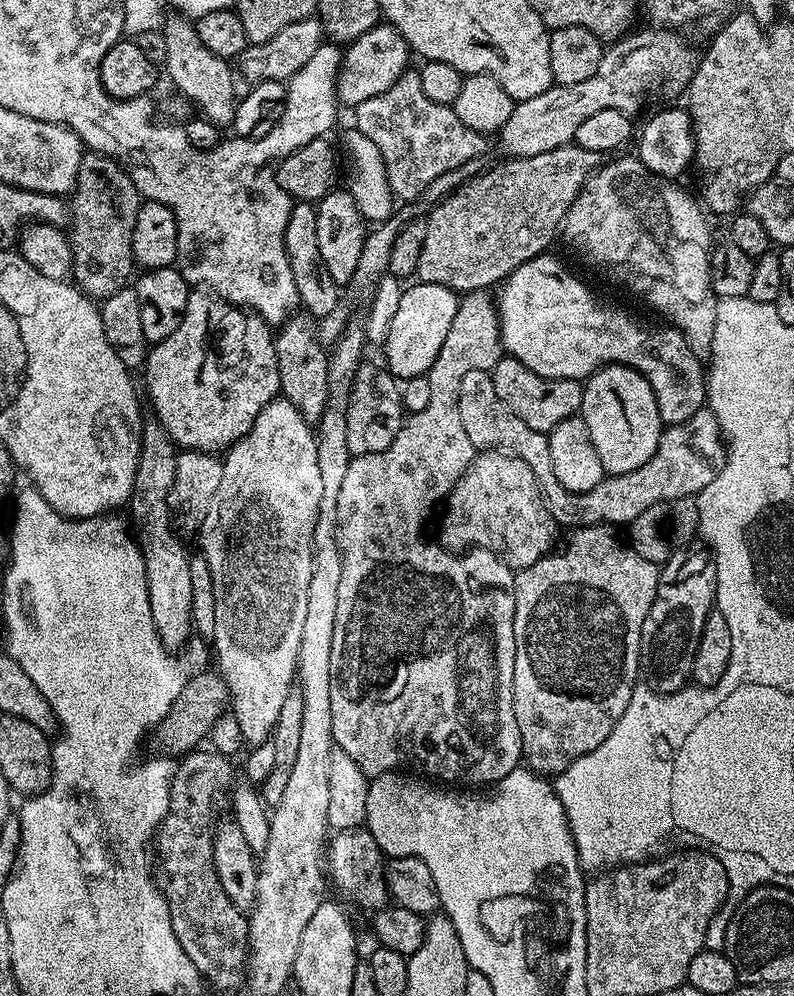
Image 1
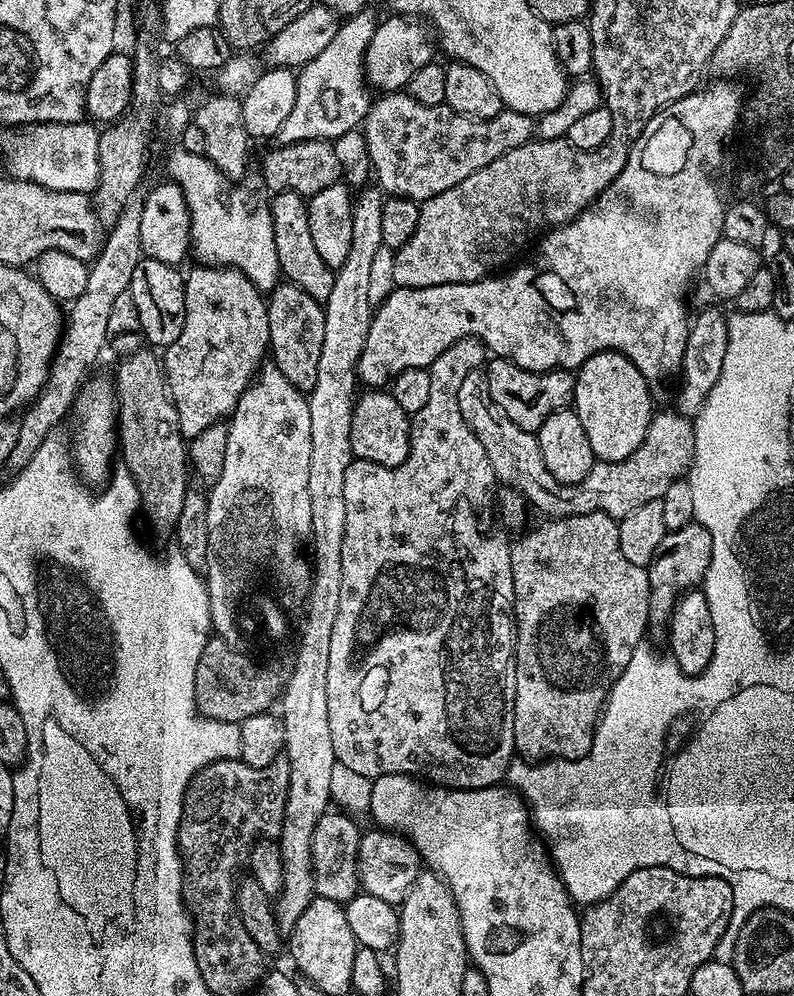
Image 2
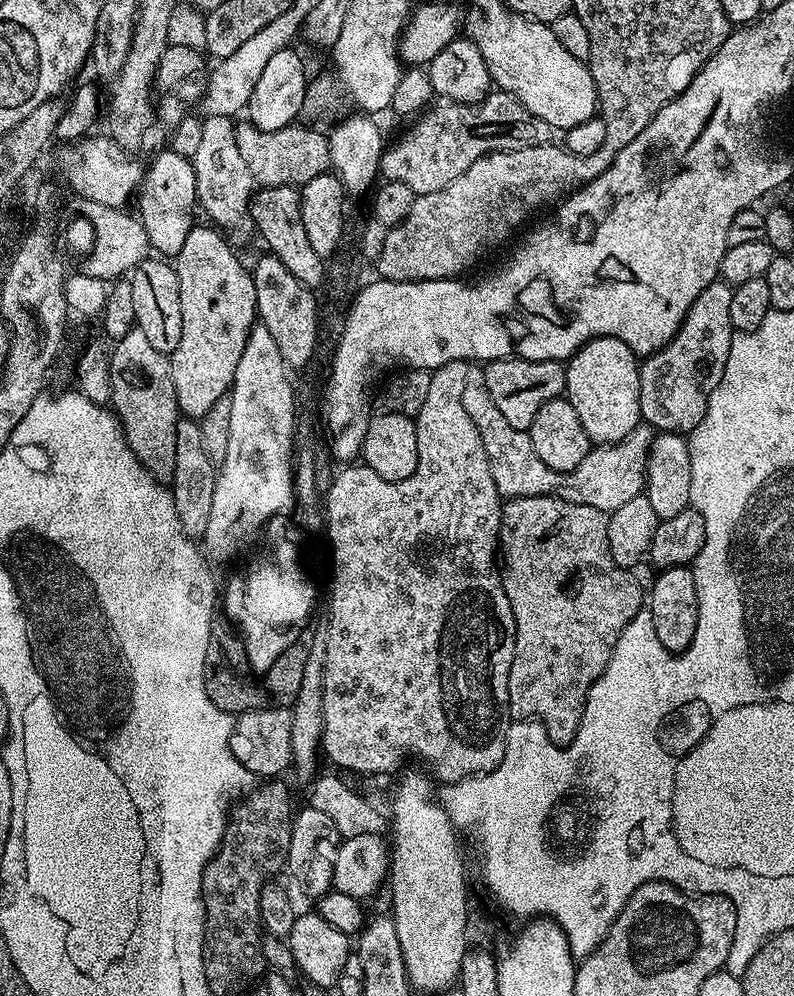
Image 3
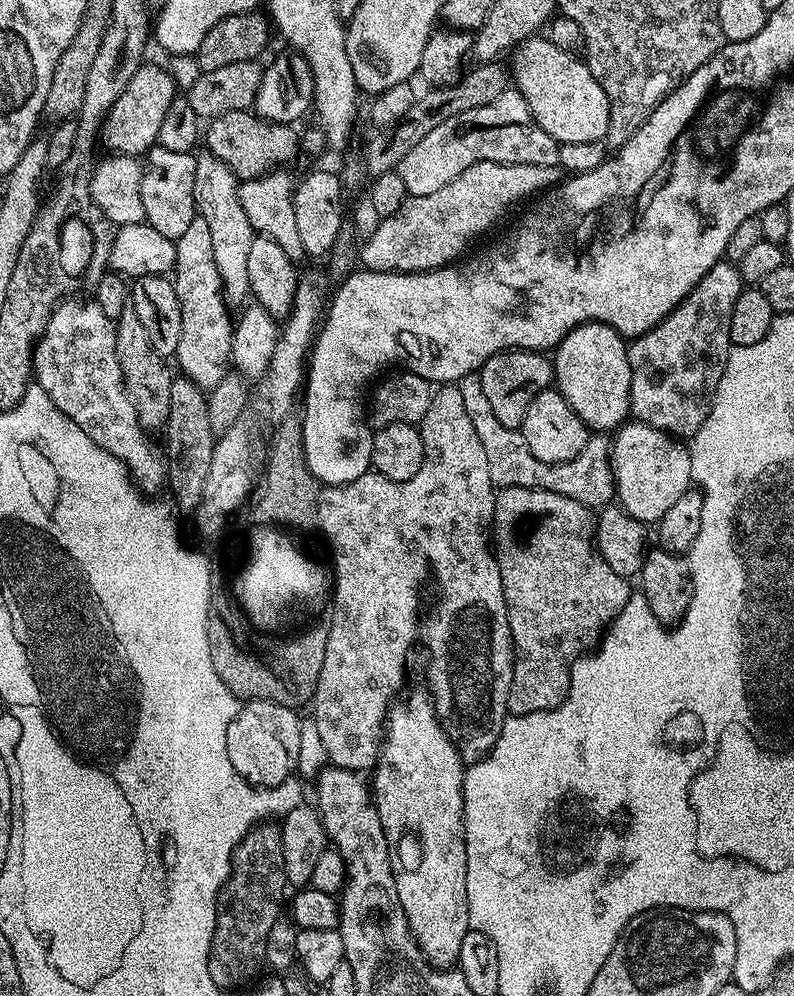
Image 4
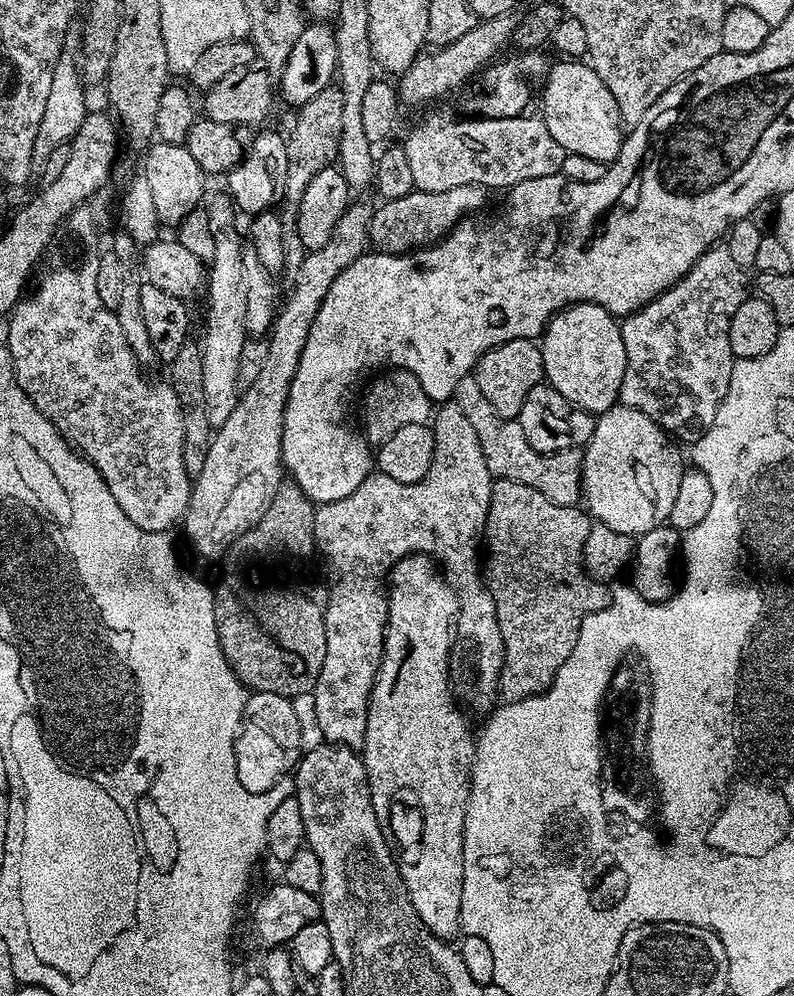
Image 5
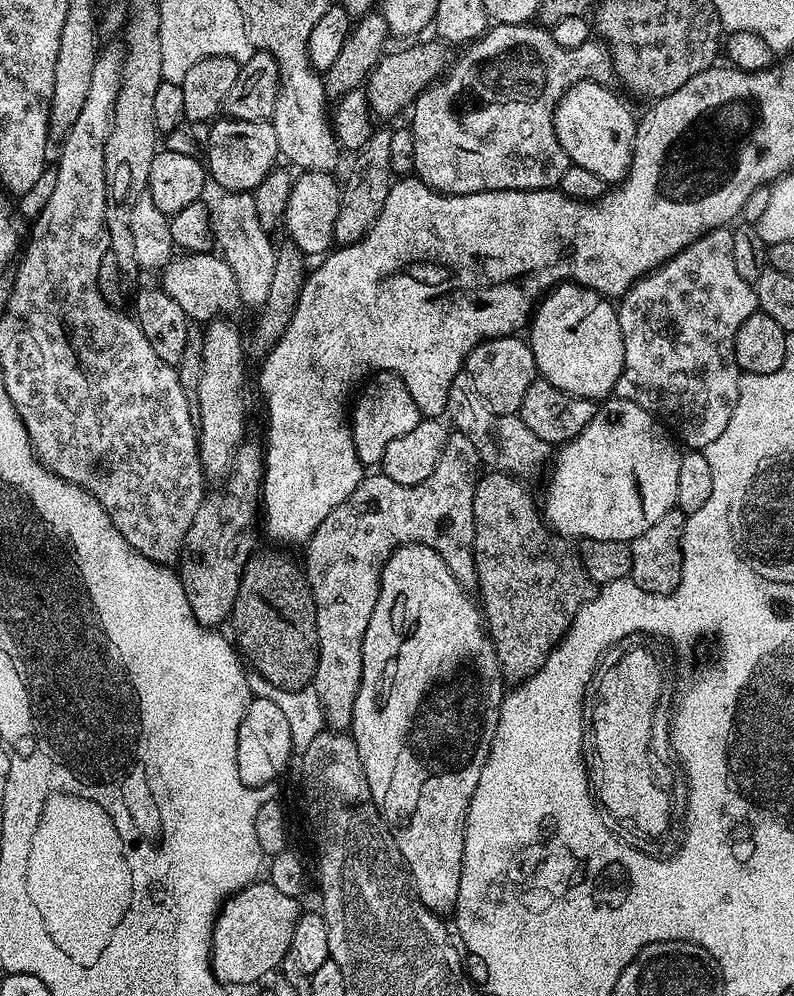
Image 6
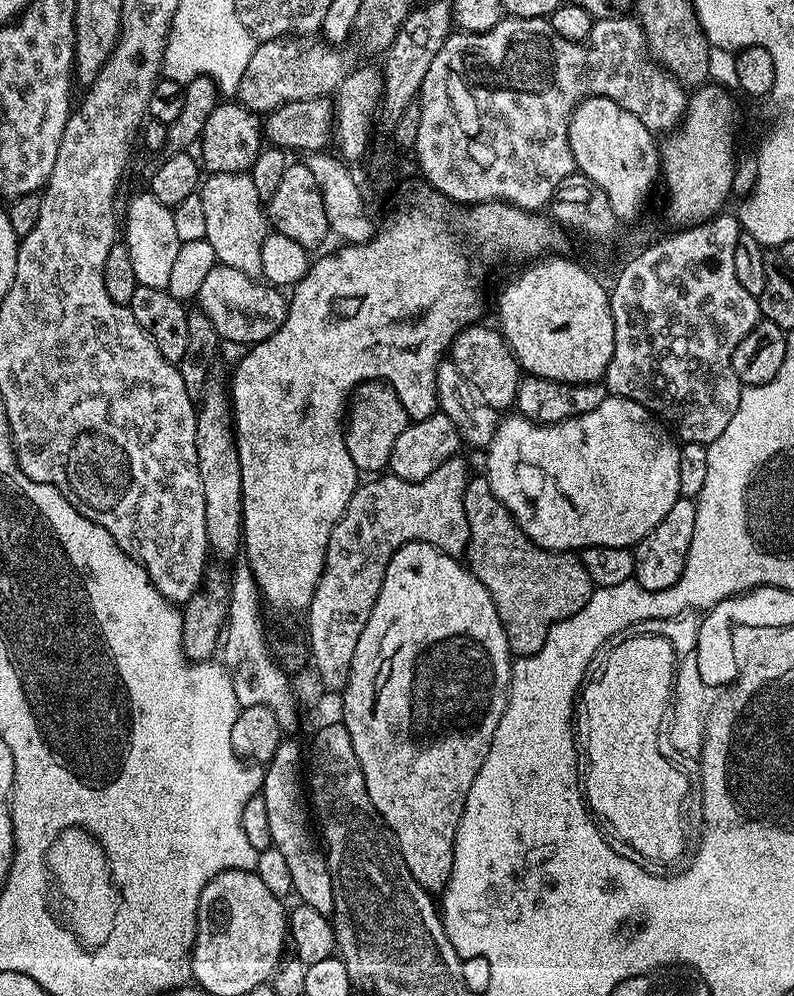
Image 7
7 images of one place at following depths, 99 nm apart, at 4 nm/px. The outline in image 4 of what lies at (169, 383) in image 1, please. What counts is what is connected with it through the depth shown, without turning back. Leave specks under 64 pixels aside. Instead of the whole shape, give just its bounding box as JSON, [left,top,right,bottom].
[174,215,234,390]

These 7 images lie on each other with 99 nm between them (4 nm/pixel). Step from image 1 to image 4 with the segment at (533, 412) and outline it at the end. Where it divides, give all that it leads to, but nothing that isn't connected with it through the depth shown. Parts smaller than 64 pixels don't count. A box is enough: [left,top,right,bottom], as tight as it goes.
[478,350,554,430]

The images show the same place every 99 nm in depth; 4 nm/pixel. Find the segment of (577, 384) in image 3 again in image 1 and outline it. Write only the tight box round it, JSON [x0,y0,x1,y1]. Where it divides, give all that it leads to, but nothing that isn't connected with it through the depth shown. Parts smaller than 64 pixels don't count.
[579,364,662,476]

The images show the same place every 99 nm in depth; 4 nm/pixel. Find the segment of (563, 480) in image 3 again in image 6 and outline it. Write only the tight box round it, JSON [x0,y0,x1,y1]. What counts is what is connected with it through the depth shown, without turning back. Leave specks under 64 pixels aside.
[447,371,553,478]

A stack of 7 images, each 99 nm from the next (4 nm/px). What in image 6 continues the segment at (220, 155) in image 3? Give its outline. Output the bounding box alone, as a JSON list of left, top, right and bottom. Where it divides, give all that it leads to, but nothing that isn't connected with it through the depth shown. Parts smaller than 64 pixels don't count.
[194,318,246,481]

